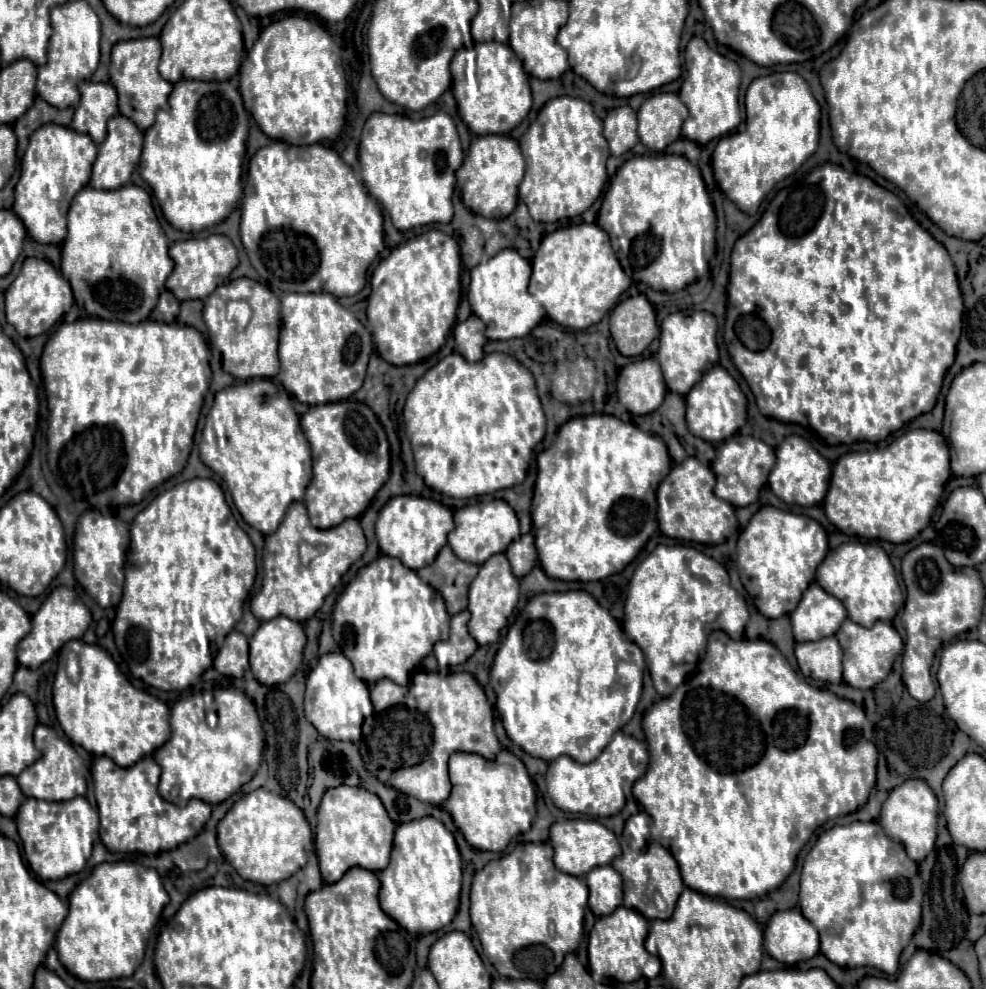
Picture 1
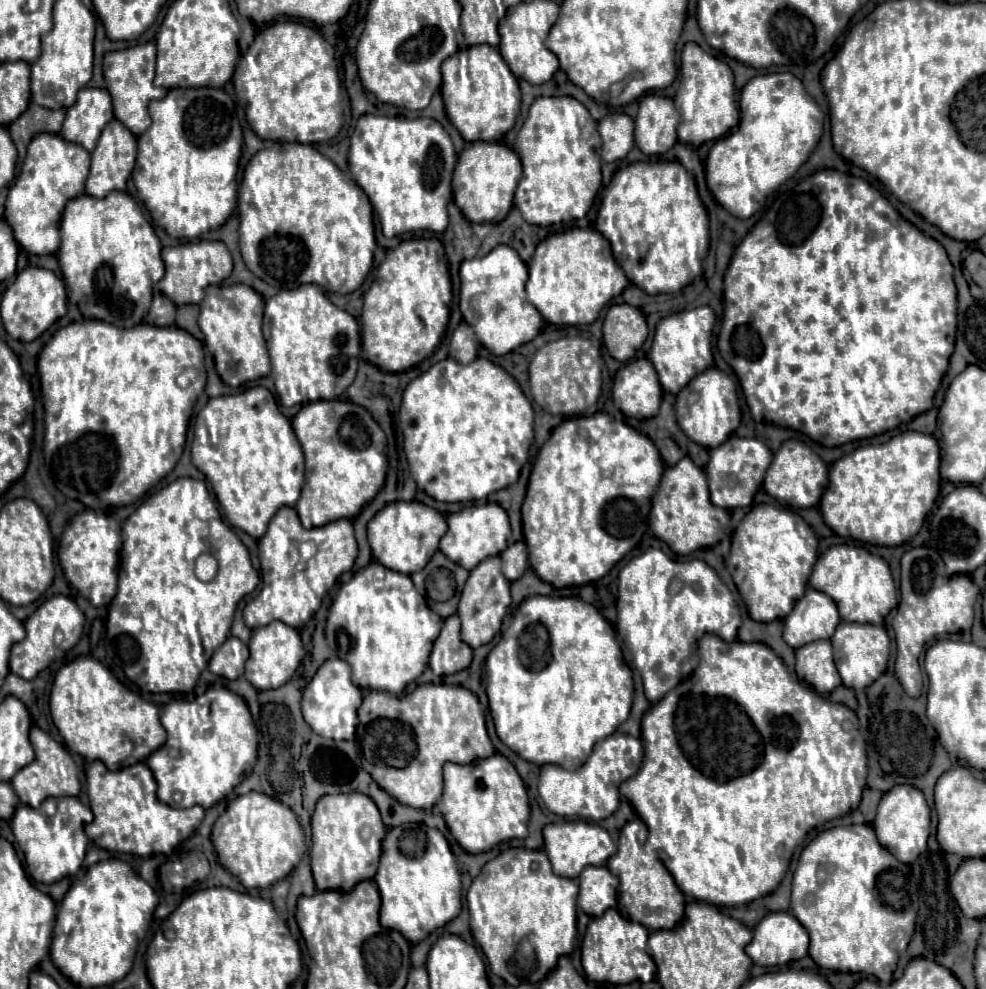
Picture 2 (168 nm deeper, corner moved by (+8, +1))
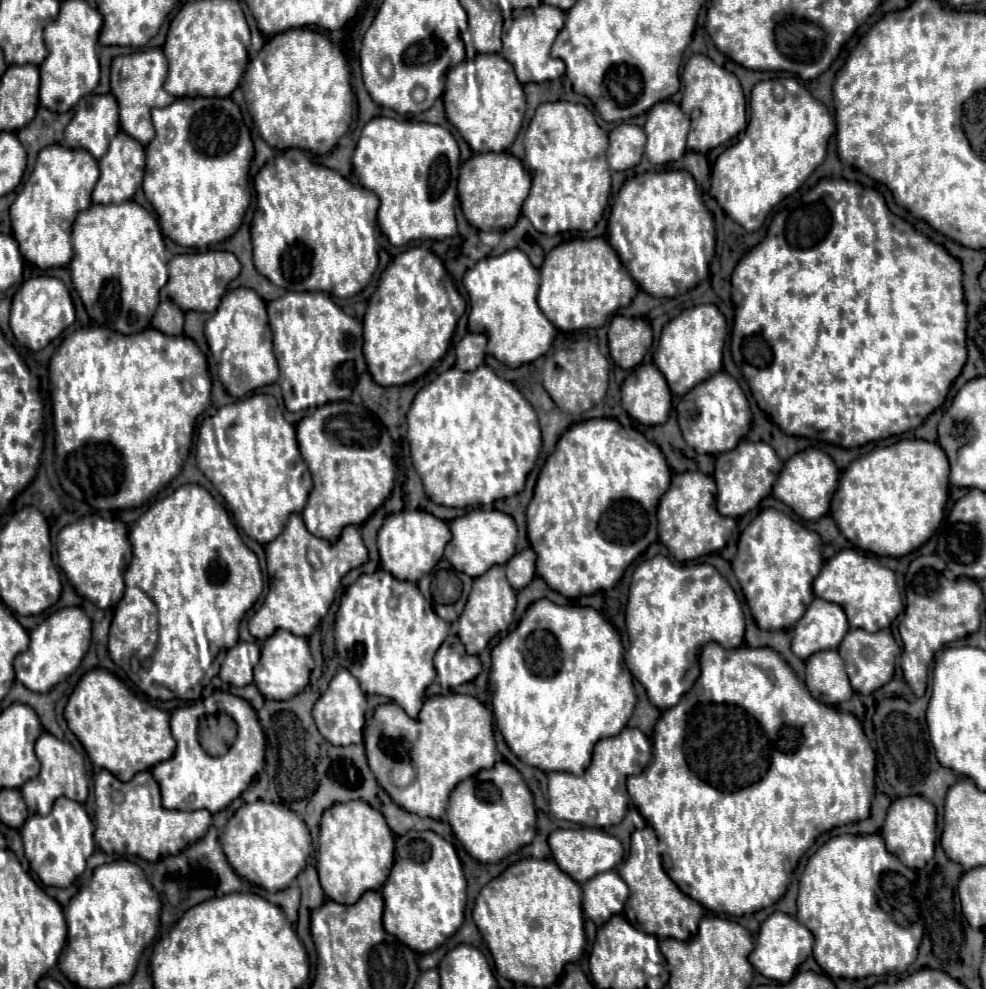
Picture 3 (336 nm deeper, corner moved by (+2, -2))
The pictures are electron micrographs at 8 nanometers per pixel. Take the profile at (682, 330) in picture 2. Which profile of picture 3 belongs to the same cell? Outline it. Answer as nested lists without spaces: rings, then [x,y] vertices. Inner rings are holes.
[[[716,305],[692,307],[664,325],[658,351],[654,355],[654,363],[666,377],[668,387],[674,395],[686,395],[694,385],[722,371],[724,337],[726,337],[726,319]]]

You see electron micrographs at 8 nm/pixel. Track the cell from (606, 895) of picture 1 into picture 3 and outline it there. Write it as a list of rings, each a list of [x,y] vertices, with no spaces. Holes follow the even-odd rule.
[[[616,871],[594,875],[582,885],[582,891],[582,909],[598,927],[604,925],[612,915],[622,913],[624,903],[630,895],[628,885]]]

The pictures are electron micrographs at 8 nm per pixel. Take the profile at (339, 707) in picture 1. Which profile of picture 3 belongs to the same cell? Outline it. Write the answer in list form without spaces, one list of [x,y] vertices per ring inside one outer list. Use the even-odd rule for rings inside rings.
[[[338,669],[328,689],[320,695],[312,709],[312,717],[316,721],[318,731],[332,743],[332,745],[352,745],[363,742],[365,726],[366,693],[362,693],[356,677],[348,669]]]

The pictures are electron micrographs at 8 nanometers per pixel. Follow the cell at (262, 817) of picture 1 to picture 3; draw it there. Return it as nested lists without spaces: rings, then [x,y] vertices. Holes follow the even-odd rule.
[[[254,801],[244,803],[232,815],[220,835],[220,845],[228,857],[228,863],[240,877],[276,893],[286,889],[304,869],[312,841],[304,821],[286,805]]]

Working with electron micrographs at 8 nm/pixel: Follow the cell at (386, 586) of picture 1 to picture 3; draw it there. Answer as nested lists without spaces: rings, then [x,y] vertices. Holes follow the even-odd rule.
[[[378,569],[372,575],[360,575],[342,595],[334,641],[340,665],[354,673],[364,693],[388,697],[410,717],[416,717],[424,691],[436,677],[432,657],[446,639],[448,629],[450,625],[436,615],[416,583],[400,581]]]

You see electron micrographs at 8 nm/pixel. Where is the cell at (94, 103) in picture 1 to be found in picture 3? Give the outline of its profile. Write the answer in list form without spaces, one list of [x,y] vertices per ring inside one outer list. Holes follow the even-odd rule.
[[[86,95],[78,101],[78,109],[64,131],[64,145],[70,149],[86,149],[94,159],[100,159],[118,129],[118,103],[114,95]]]

